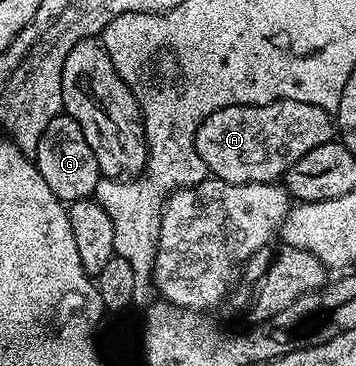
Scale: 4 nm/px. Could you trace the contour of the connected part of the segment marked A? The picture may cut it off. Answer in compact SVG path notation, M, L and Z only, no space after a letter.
M293 99L257 107L234 105L218 109L196 131L198 157L215 178L227 183L271 183L288 167L334 135L334 119L321 107Z

